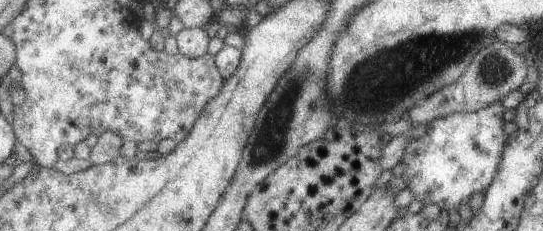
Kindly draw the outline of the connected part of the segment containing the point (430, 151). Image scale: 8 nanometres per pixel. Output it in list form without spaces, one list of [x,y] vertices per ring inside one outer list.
[[[497,102],[474,112],[449,114],[427,123],[427,131],[422,137],[411,137],[399,162],[405,165],[401,177],[408,182],[406,188],[411,191],[414,199],[426,204],[435,203],[441,210],[448,211],[452,207],[457,208],[460,203],[467,202],[473,193],[479,191],[483,194],[494,178],[503,146],[508,138],[501,130],[504,123],[501,118],[503,112],[504,107]]]

